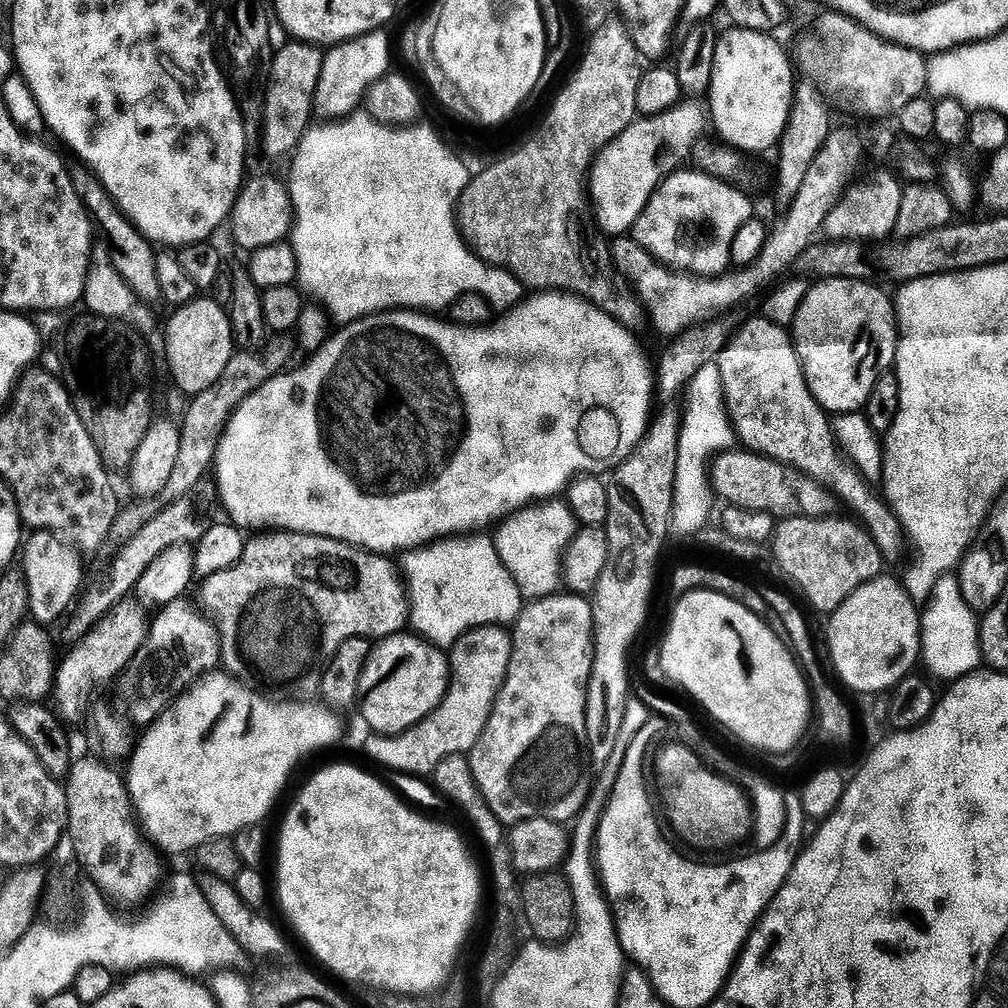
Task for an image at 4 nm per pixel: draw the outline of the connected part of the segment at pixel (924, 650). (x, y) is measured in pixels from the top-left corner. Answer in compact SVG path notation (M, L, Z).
M949 574L941 578L936 583L932 595L926 601L920 618L920 651L923 663L928 663L928 668L940 680L955 682L961 680L963 676L969 675L981 667L982 657L980 655L980 626L977 613L962 598L959 579L955 575Z

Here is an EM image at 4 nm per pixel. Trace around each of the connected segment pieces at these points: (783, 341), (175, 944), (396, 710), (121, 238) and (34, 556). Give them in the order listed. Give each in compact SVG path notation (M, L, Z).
M763 318L748 320L737 332L735 329L727 346L720 351L718 363L722 374L724 399L728 405L728 415L732 417L732 427L736 430L739 443L747 451L755 452L758 456L776 460L779 464L795 468L811 477L812 480L819 481L829 491L838 496L840 494L841 498L852 504L860 514L861 518L859 517L859 519L872 533L872 538L876 541L878 550L885 561L892 562L892 560L898 559L904 544L906 548L904 527L900 525L896 513L879 495L877 495L878 497L872 496L873 489L859 472L847 463L840 464L842 456L838 451L835 433L832 431L832 420L829 413L820 407L814 394L810 394L808 383L804 377L804 367L800 365L796 345L792 342L789 329L779 328L774 322Z
M180 872L173 878L172 889L169 890L168 896L164 897L157 904L156 910L150 914L150 922L146 924L146 932L150 938L150 942L148 942L148 966L150 966L150 958L162 958L162 966L179 970L185 974L200 974L196 972L204 972L207 968L212 968L211 970L231 969L244 974L248 968L248 963L250 963L248 953L227 932L226 926L219 921L214 910L210 908L195 875L192 877Z
M403 631L383 637L371 649L360 672L360 716L373 733L382 736L397 736L424 720L448 692L448 656L419 635L408 635Z
M76 166L71 169L72 185L78 194L78 198L88 209L89 217L108 235L107 243L111 248L111 260L116 266L116 272L134 290L137 297L145 302L160 300L158 290L158 270L156 269L157 249L151 240L147 240L143 234L132 225L132 221L125 216L124 211L114 202L114 198L102 186L102 182L92 172L91 168Z
M36 530L31 535L29 540L27 537L22 548L22 560L24 556L22 567L24 576L28 580L30 616L37 624L52 626L52 623L64 611L69 611L74 599L81 593L80 579L83 578L84 572L80 569L79 558L76 557L77 549L65 543L57 533L49 530Z

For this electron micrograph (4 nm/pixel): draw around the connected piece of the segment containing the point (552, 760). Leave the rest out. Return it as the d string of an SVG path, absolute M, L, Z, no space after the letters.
M553 594L542 600L531 601L516 619L511 629L510 670L506 674L494 710L486 722L486 730L482 730L482 734L472 745L470 753L476 785L480 788L485 802L488 803L488 809L505 826L515 826L534 818L546 818L555 820L558 824L567 825L576 820L588 798L590 755L587 708L554 708L560 704L548 702L550 692L546 686L540 684L542 682L542 650L544 650L546 662L548 662L548 652L554 652L554 648L548 648L548 644L554 644L554 642L564 644L568 640L574 640L574 642L588 640L588 632L596 632L591 603L587 599L584 601L580 596L560 595Z

